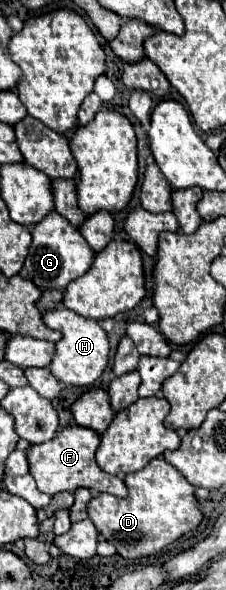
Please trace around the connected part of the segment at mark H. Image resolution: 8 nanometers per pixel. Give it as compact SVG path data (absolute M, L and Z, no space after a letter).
M56 307L56 309L48 309L42 313L42 319L44 323L50 327L50 329L56 329L62 333L62 339L56 343L56 351L54 351L54 357L48 365L50 373L62 381L64 385L78 385L78 387L90 387L98 377L100 373L104 371L104 367L108 365L108 337L106 333L100 329L98 321L92 321L92 319L86 319L86 317L80 317L76 315L74 311L66 309L66 307Z

